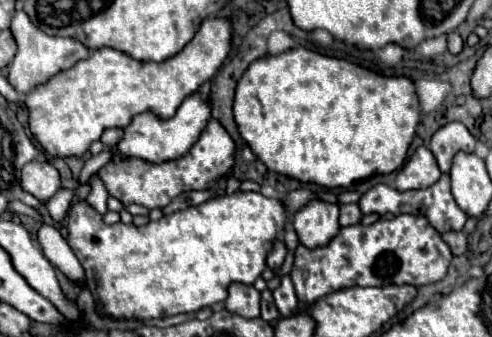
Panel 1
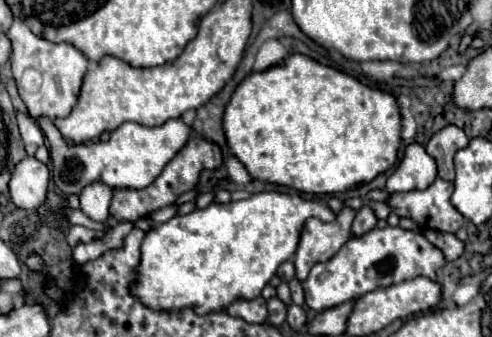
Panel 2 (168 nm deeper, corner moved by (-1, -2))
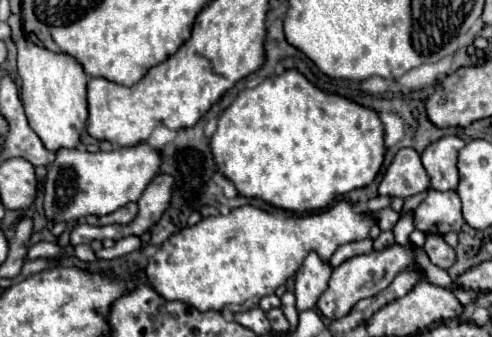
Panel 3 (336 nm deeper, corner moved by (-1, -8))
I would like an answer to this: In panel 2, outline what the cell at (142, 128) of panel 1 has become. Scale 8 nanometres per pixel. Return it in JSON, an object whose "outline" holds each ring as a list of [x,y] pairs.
{"outline":[[[40,116],[36,118],[36,122],[52,146],[50,156],[54,164],[54,184],[64,194],[80,194],[82,188],[94,180],[100,180],[110,188],[146,188],[162,172],[162,168],[186,146],[192,134],[192,126],[182,118],[168,120],[164,126],[156,128],[148,128],[136,122],[124,122],[112,132],[108,142],[68,144],[50,118]]]}

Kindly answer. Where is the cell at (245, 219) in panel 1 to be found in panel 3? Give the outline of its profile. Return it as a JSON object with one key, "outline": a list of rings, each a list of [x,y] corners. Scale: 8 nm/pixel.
{"outline":[[[340,200],[332,208],[324,212],[314,214],[294,214],[294,216],[282,216],[282,214],[270,214],[266,210],[260,210],[256,206],[242,206],[232,210],[228,216],[210,216],[200,220],[196,226],[184,228],[178,234],[170,236],[154,256],[148,258],[146,274],[154,290],[164,296],[166,300],[182,300],[200,312],[206,310],[230,310],[230,312],[246,312],[262,300],[262,296],[270,296],[276,292],[278,286],[286,284],[290,276],[294,276],[306,258],[310,250],[318,252],[318,256],[328,262],[332,252],[336,252],[338,246],[364,240],[368,238],[370,228],[376,224],[376,220],[368,212],[356,212],[354,204],[348,200]]]}

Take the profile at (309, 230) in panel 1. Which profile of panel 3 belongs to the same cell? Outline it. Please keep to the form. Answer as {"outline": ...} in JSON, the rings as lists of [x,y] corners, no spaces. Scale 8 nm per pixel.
{"outline":[[[310,252],[306,260],[302,262],[298,274],[296,274],[296,310],[312,310],[316,306],[316,300],[328,288],[332,268],[320,260],[316,252]]]}

